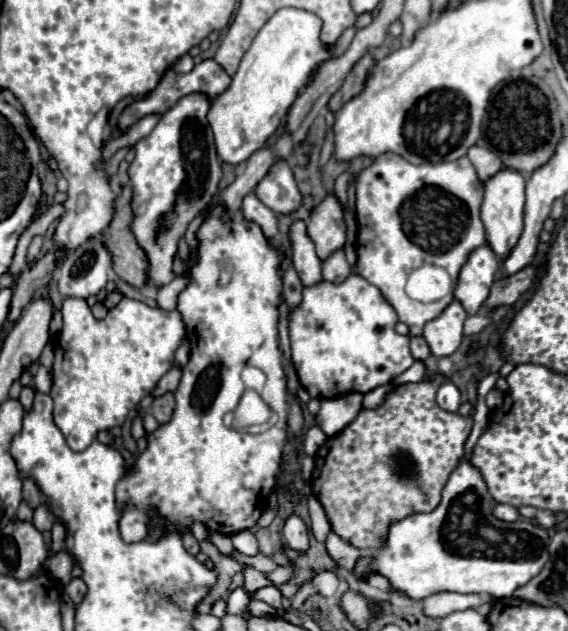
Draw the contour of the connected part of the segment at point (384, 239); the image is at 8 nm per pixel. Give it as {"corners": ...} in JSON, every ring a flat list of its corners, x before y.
{"corners":[[385,152,373,160,371,166,367,166,357,176,357,264,355,272,361,274,365,280,375,284,385,300,397,310,399,320,409,326,409,336,419,336,423,332,423,326,437,318,453,300,453,296,445,296,441,300,423,304,417,300,411,300,405,294,407,276,417,270,423,264,433,264,445,268,451,276,459,276,461,266,467,260,467,254,481,244,485,244,485,228,479,218,479,208,483,200,483,182,479,180,471,160,467,156,461,156,453,162,439,162,439,164,421,164,415,166,407,162,403,156,395,152]]}

